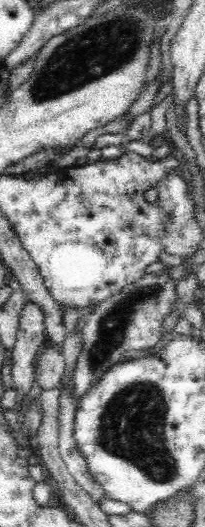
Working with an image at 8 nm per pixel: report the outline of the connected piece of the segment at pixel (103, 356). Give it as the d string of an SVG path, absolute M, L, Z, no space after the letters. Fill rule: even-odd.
M144 274L138 281L127 285L121 293L114 294L102 301L94 314L89 315L86 326L81 331L83 346L77 358L73 379L71 381L72 400L75 409L80 398L91 388L91 385L113 365L124 360L128 351L138 351L154 347L161 338L164 317L167 317L176 300L175 281L168 274Z

